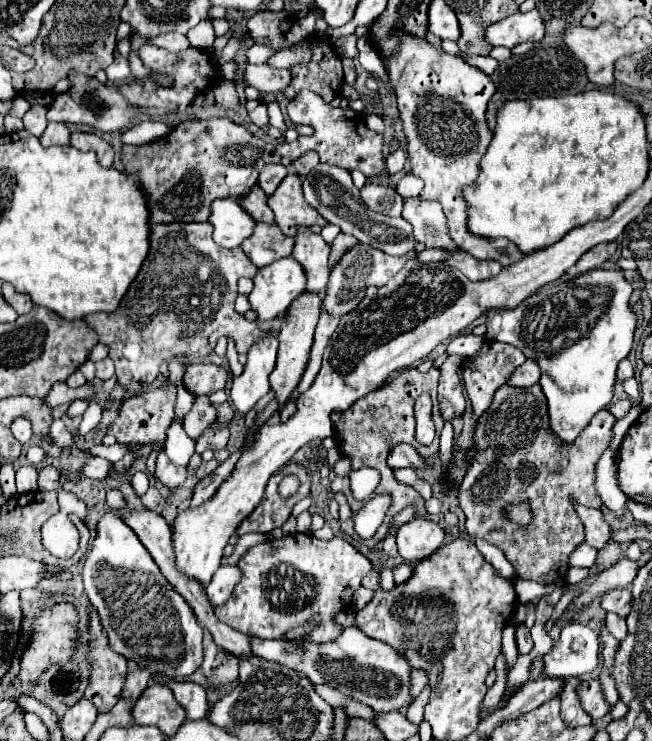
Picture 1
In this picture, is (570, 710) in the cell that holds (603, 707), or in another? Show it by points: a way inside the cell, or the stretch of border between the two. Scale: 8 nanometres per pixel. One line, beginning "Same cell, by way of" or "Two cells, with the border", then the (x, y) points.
Two cells, with the border (583, 678), (582, 686), (580, 687), (579, 691), (581, 697), (581, 704), (583, 705), (585, 712), (589, 713), (589, 716), (591, 716), (592, 720)

